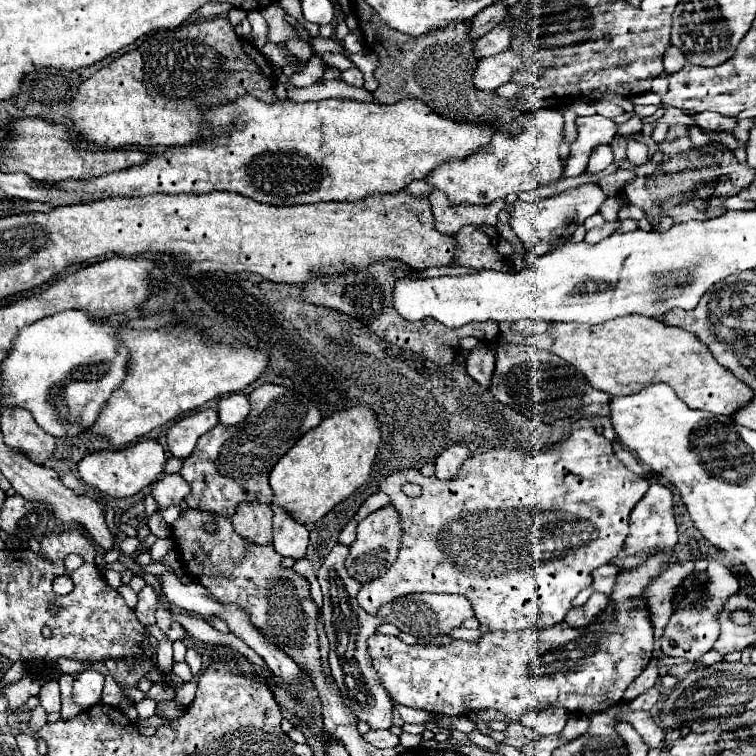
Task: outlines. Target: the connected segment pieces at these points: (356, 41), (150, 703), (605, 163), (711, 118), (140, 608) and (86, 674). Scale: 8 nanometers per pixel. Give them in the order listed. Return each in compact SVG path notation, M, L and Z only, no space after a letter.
M348 34L343 43L350 53L358 53L365 48L363 37L357 34Z
M143 699L143 701L135 703L135 707L137 707L137 711L139 711L141 721L147 721L149 717L155 715L155 701L153 701L153 699Z
M599 145L599 147L595 147L593 153L591 153L587 171L589 171L589 173L599 173L599 171L607 169L611 163L613 163L613 151L611 151L611 147L609 147L609 145Z
M699 113L693 117L693 121L703 129L711 129L711 131L733 131L733 127L737 125L735 117L727 117L719 113Z
M147 585L139 593L139 601L137 601L133 611L143 625L153 625L155 623L155 609L157 609L157 593L151 585Z
M85 669L75 675L77 681L73 683L73 699L81 709L89 709L91 705L97 705L101 701L101 691L103 691L103 675Z

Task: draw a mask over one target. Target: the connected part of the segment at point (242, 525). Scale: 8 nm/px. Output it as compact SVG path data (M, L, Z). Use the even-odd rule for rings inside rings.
M239 505L231 517L233 529L255 545L269 545L273 541L273 511L269 505Z

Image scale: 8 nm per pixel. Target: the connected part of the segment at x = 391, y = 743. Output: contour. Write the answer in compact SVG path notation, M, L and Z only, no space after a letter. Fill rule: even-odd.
M367 731L363 739L375 747L395 747L399 743L399 737L391 731Z

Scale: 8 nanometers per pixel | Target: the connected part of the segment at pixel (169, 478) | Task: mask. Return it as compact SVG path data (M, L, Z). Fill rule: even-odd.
M175 473L175 475L163 475L159 481L155 481L151 495L161 511L171 505L179 505L187 493L189 493L187 481L179 473Z

